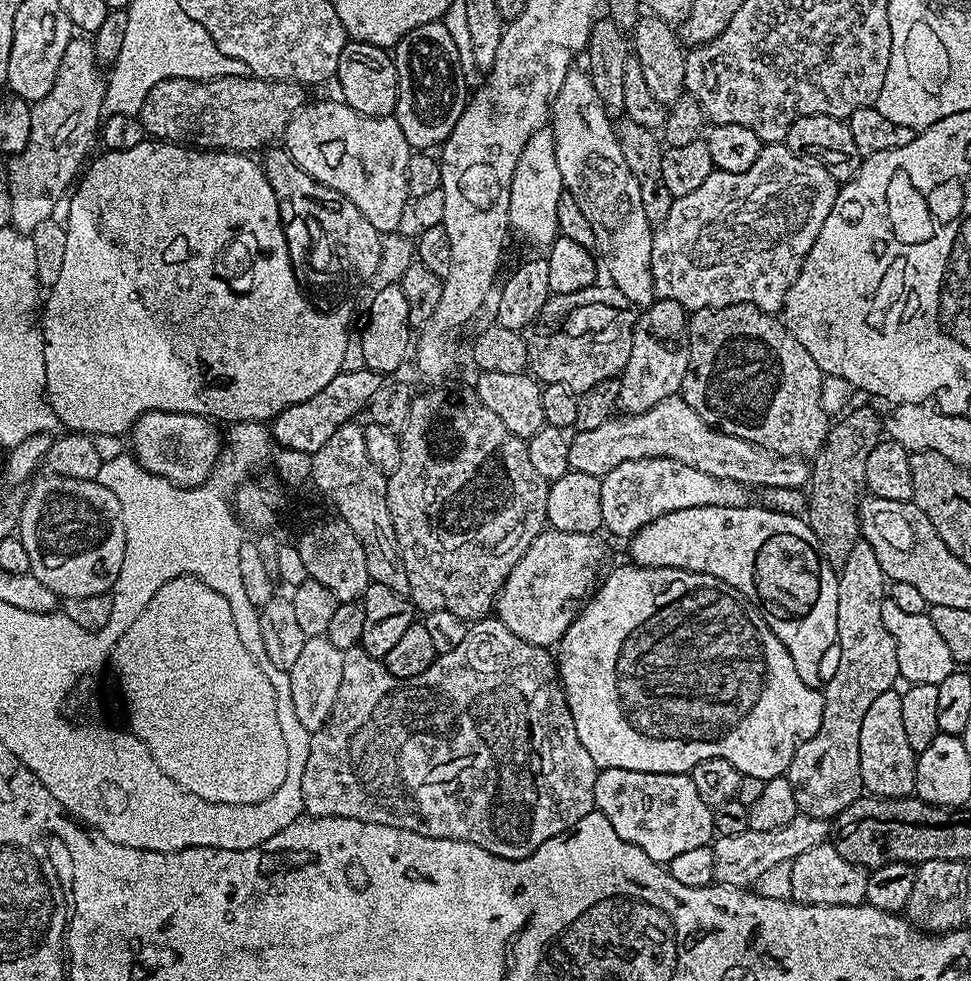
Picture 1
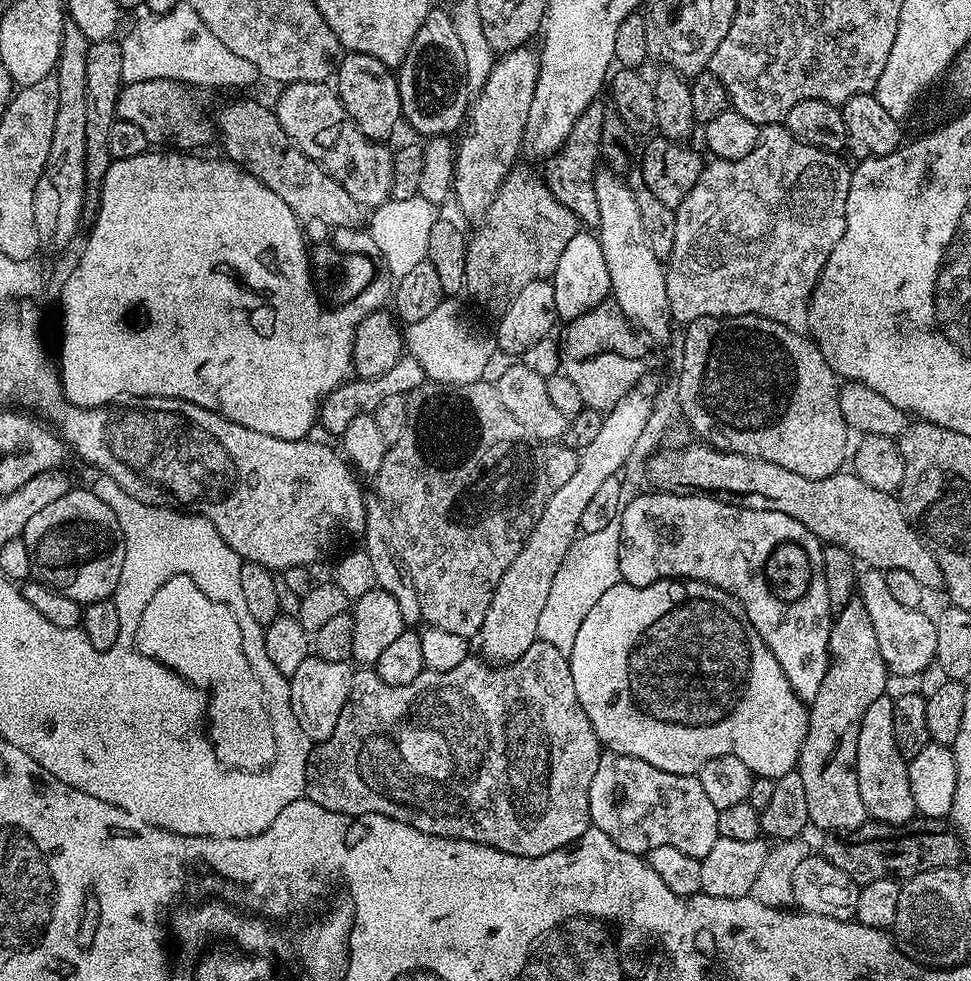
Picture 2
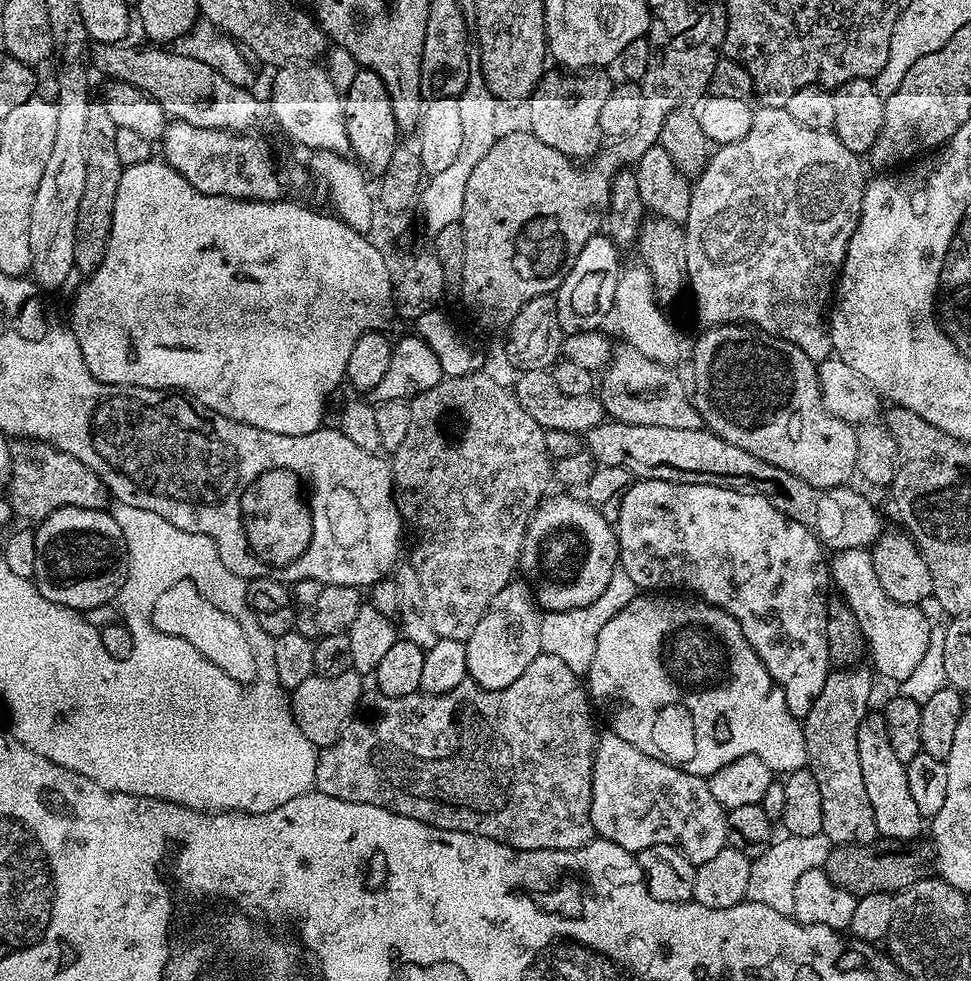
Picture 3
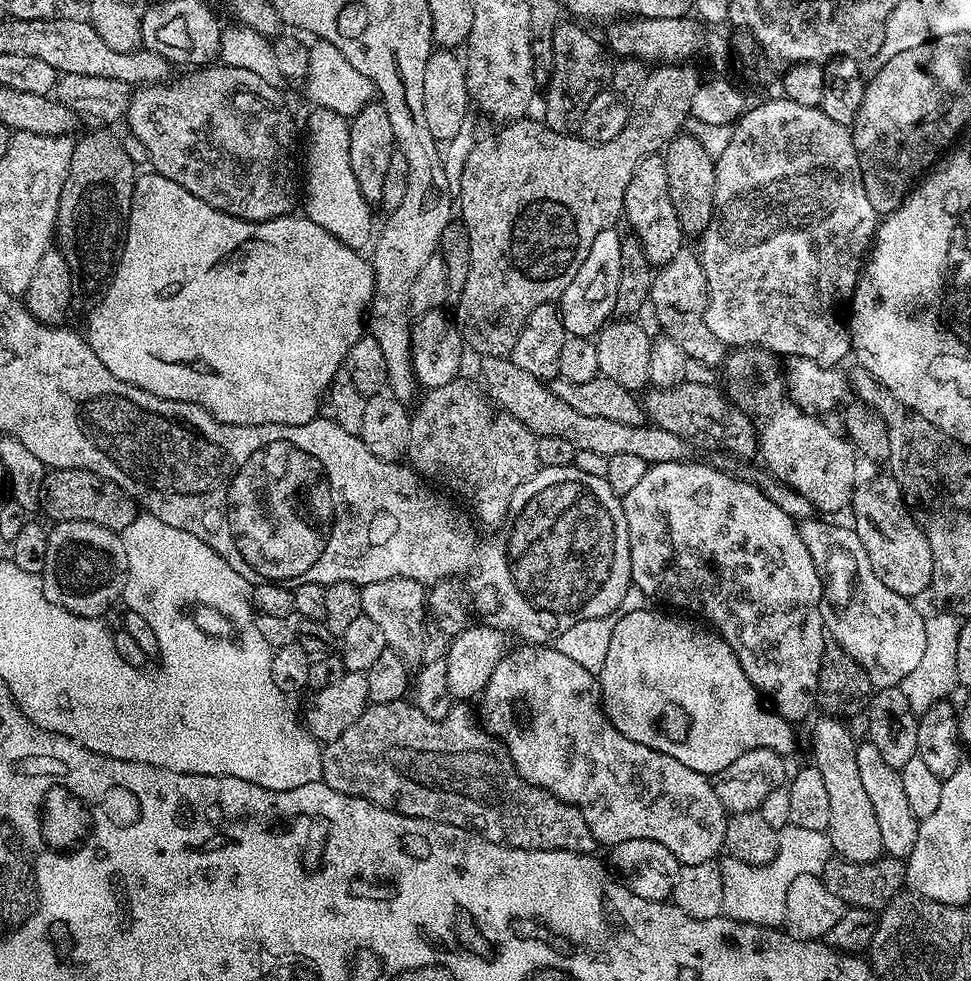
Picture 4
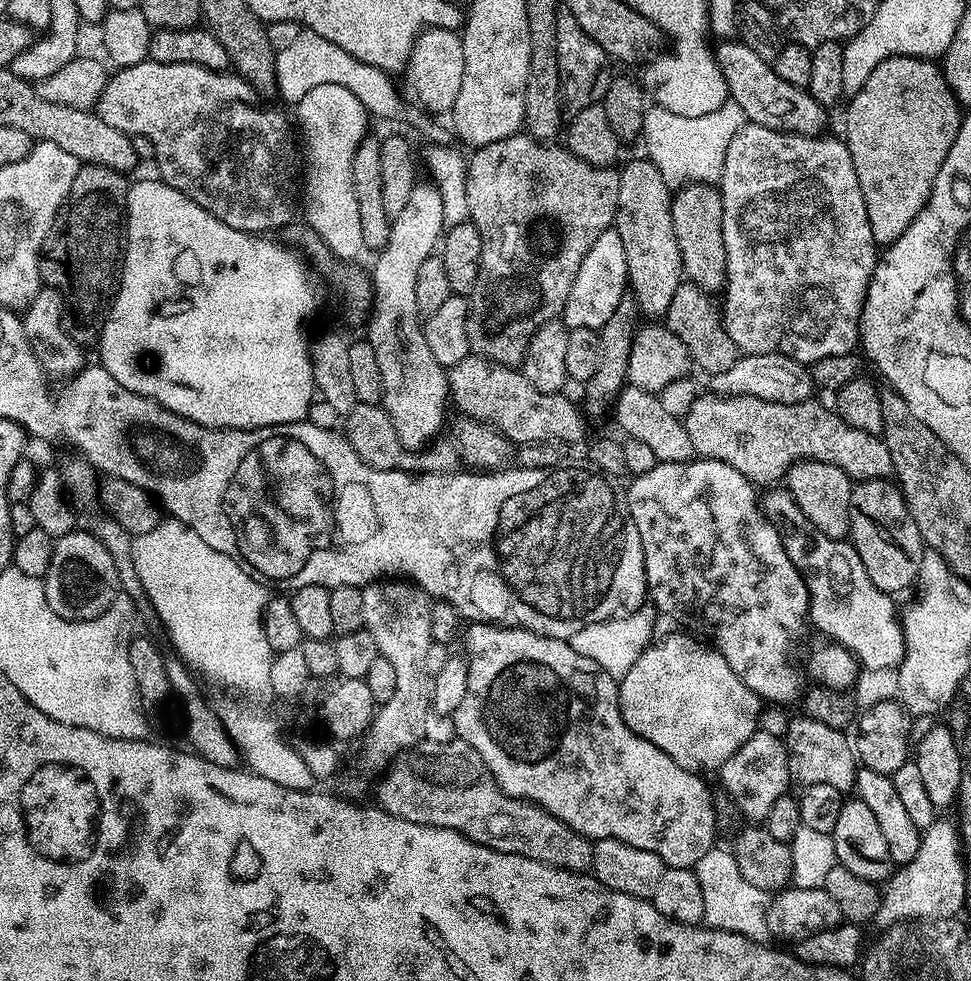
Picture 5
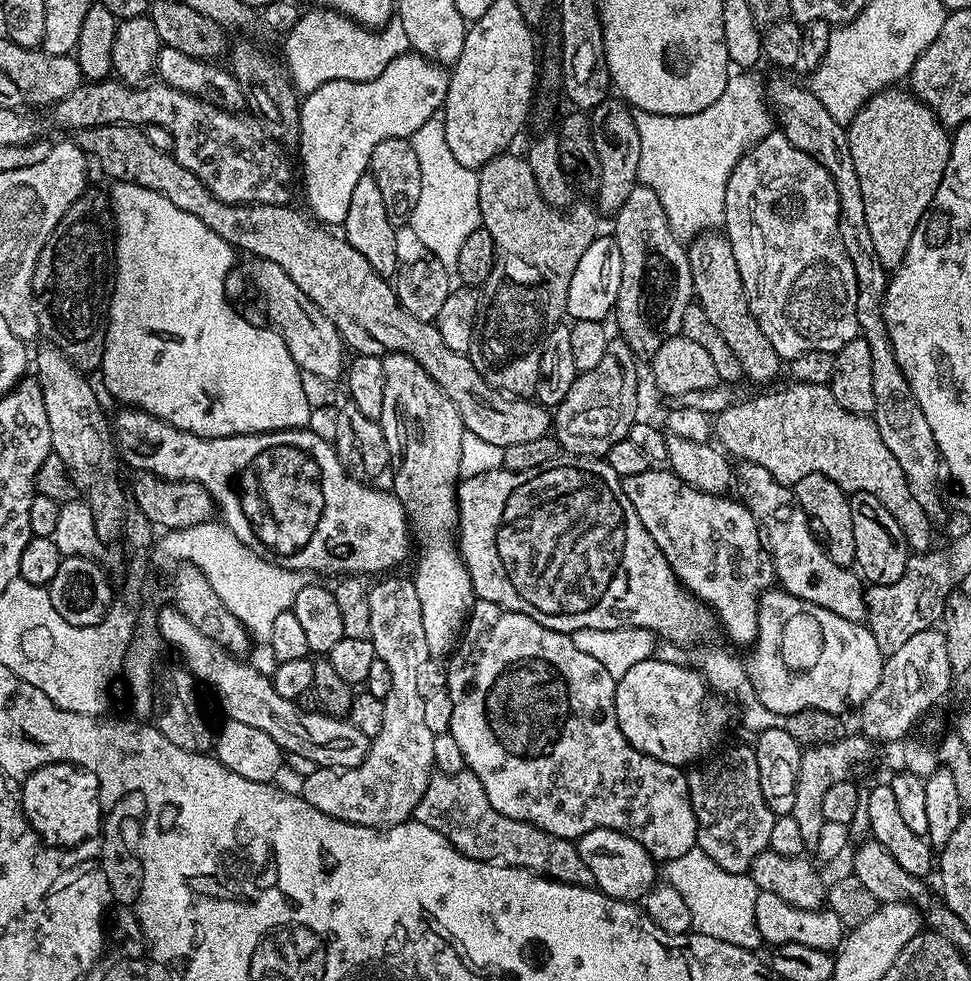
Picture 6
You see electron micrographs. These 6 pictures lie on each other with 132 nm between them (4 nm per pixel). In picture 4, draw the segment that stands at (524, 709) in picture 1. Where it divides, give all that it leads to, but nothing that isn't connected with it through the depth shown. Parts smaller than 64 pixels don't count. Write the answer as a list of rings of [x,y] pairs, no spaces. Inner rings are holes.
[[[407,699],[386,702],[385,704],[372,704],[364,711],[362,718],[358,718],[358,722],[354,722],[354,726],[346,729],[339,738],[334,738],[334,742],[323,745],[320,757],[322,758],[322,779],[324,783],[329,784],[331,788],[338,790],[342,794],[350,794],[354,798],[366,798],[378,806],[389,808],[392,812],[401,812],[404,816],[433,820],[434,822],[449,824],[450,826],[458,826],[459,828],[471,828],[472,831],[486,837],[490,842],[498,842],[511,848],[521,848],[522,850],[566,850],[567,852],[582,852],[585,854],[595,853],[598,848],[596,839],[594,834],[590,834],[590,826],[586,826],[586,818],[582,818],[580,811],[573,804],[562,802],[554,794],[546,791],[545,788],[539,788],[523,780],[516,772],[516,765],[512,763],[510,754],[504,749],[504,745],[496,737],[484,731],[483,727],[477,723],[477,713],[475,716],[468,707],[469,705],[464,702],[453,703],[450,714],[446,714],[446,718],[431,720],[426,718],[426,714],[422,714],[422,710],[415,708]]]

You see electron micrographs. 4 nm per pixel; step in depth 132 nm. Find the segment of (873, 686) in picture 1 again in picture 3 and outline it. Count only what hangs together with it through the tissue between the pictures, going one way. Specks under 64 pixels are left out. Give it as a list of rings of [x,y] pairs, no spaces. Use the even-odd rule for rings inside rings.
[[[840,666],[835,670],[829,671],[826,682],[819,692],[818,698],[814,698],[814,706],[810,706],[810,714],[806,714],[802,718],[804,725],[804,737],[806,738],[806,754],[808,755],[808,763],[806,765],[808,771],[814,774],[814,778],[818,781],[818,790],[822,790],[822,826],[823,833],[831,838],[833,845],[841,844],[873,844],[878,838],[876,823],[874,822],[874,810],[870,807],[870,798],[866,795],[866,785],[862,783],[862,765],[858,762],[858,726],[862,726],[862,718],[867,716],[870,711],[868,703],[872,700],[872,676],[874,672],[868,666]]]

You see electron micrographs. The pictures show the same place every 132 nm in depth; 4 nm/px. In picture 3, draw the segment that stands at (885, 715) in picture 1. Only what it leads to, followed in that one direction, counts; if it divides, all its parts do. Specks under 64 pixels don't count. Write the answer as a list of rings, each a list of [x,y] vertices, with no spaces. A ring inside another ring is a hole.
[[[869,711],[862,718],[862,726],[858,726],[858,762],[862,765],[862,783],[866,785],[866,795],[874,810],[877,833],[886,840],[903,842],[917,839],[923,828],[925,831],[926,818],[910,795],[910,786],[906,783],[906,766],[898,754],[894,754],[894,746],[890,746],[890,734],[886,730],[883,711]]]

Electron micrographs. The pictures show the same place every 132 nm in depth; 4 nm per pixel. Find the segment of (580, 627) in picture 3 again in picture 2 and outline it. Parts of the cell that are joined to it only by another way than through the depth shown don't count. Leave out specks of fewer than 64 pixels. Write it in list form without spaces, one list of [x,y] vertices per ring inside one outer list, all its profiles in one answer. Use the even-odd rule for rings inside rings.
[[[613,522],[603,530],[594,530],[577,535],[572,541],[566,558],[562,558],[562,566],[558,566],[558,574],[554,574],[554,582],[550,582],[550,595],[546,598],[546,606],[542,606],[542,614],[538,614],[537,637],[542,642],[550,642],[554,650],[569,653],[574,646],[574,638],[578,638],[578,626],[582,626],[582,618],[594,610],[594,602],[610,590],[610,586],[621,583],[620,578],[620,525]]]

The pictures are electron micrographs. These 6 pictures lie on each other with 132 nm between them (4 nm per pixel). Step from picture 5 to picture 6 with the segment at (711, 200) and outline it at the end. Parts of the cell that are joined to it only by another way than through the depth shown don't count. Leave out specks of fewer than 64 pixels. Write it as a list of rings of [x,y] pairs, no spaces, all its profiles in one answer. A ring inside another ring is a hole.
[[[709,230],[691,237],[687,245],[688,261],[692,267],[692,290],[700,308],[706,310],[706,318],[726,338],[726,346],[734,350],[734,358],[744,371],[743,379],[753,380],[756,384],[768,384],[780,372],[780,355],[770,346],[770,338],[762,334],[762,326],[750,310],[742,274],[738,274],[738,262],[734,262],[734,250],[727,235]],[[720,235],[720,236],[719,236]]]

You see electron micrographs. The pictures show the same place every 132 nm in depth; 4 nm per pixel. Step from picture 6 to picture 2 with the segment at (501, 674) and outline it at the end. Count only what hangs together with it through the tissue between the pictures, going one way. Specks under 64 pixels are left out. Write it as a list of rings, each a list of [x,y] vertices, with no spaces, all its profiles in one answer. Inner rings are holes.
[[[605,751],[590,782],[592,824],[627,852],[646,854],[658,846],[674,846],[674,850],[682,850],[682,854],[690,854],[690,858],[701,861],[706,854],[710,854],[714,842],[721,838],[718,830],[719,813],[714,802],[710,802],[706,790],[702,790],[699,775],[679,776],[673,772],[663,772],[650,766],[650,762],[642,762],[642,758],[626,754]]]

